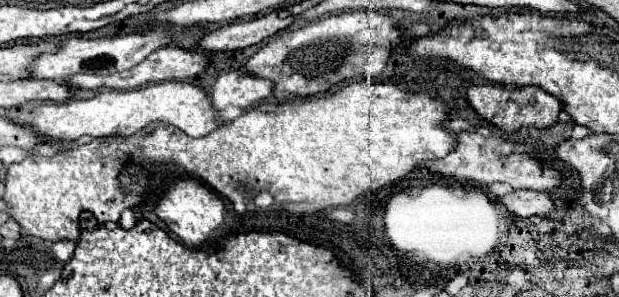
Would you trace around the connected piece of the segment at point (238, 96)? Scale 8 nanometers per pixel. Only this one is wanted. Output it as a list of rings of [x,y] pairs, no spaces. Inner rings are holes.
[[[243,71],[223,73],[211,89],[211,101],[217,111],[231,105],[247,109],[271,95],[273,95],[271,81],[243,73]]]

